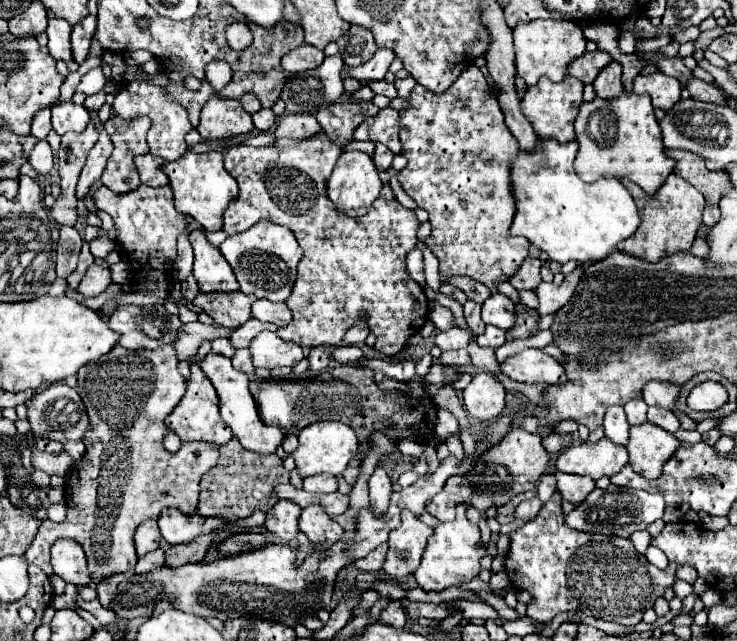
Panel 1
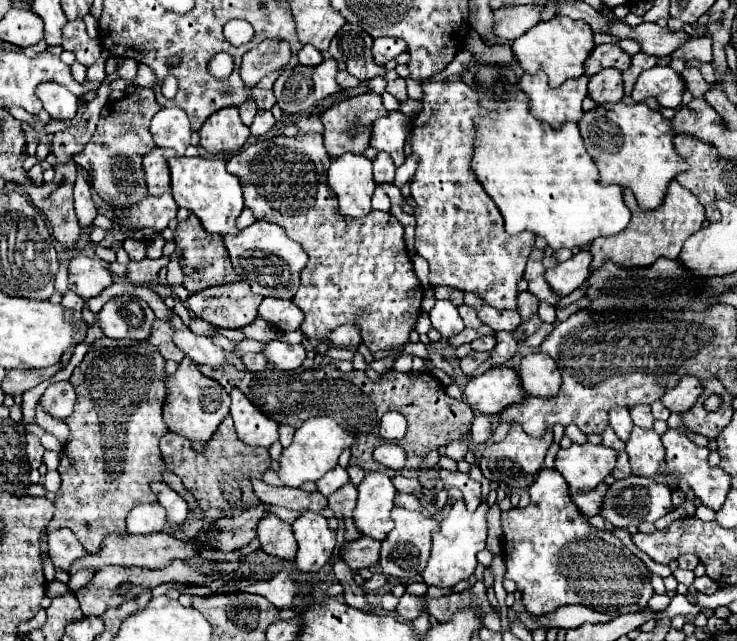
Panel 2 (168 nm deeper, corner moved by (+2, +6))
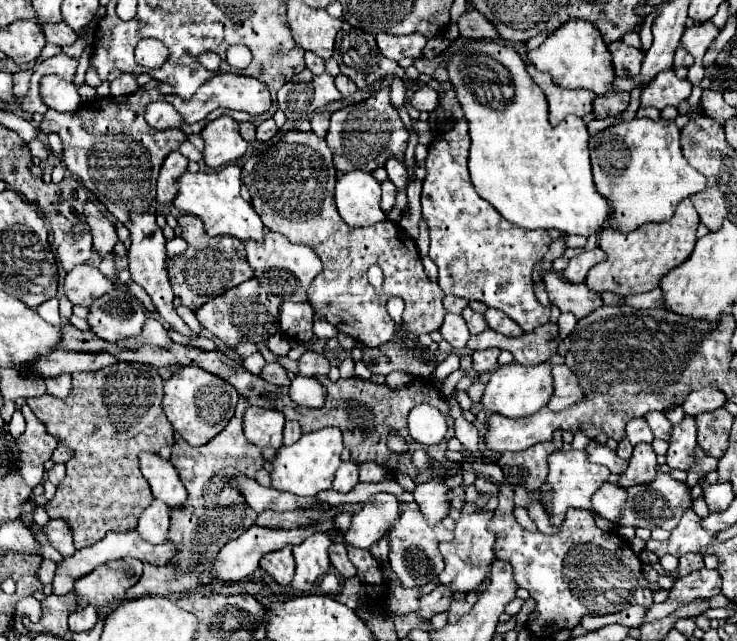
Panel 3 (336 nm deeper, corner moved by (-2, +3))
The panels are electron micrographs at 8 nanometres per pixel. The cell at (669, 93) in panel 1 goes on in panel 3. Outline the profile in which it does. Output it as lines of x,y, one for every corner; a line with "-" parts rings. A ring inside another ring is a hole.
660,71
642,91
642,105
664,109
666,105
678,107
692,93
692,83
688,79
678,79
674,71

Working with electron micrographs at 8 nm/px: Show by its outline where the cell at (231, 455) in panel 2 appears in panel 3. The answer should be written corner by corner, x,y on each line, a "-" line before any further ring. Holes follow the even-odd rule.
240,399
236,405
236,413
212,441
202,447
192,447
184,439
176,439
172,445
172,465
178,471
180,481
188,491
188,501
182,509
170,511
170,531
168,539
174,541
178,555
176,563
168,567
152,567
144,565
144,573
140,581
134,585
138,595
174,595
174,593
188,593
202,583
210,583
214,575
210,573
210,565
218,549
240,537
258,517
258,513
244,501
240,489
232,489
232,477
248,475
256,477
256,473
264,467
262,451
248,443
242,433
242,415
248,407
246,399

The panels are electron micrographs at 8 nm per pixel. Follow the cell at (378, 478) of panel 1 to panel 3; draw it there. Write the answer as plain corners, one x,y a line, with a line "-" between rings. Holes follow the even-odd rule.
376,493
354,515
348,533
344,535
352,547
370,549
398,521
398,499
390,493

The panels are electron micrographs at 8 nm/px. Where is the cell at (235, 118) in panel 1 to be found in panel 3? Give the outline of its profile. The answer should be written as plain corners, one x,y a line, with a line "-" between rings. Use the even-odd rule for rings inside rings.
228,115
210,121
200,135
206,143
202,155
208,167
224,167
238,161
248,149
248,143
240,137
238,123

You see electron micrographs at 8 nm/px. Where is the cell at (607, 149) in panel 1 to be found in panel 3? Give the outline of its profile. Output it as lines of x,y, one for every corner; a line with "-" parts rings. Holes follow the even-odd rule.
636,117
632,121
622,121
618,125
606,127
590,137
590,159
596,189
612,203
614,219
610,219
608,225
620,231
634,231
650,221
668,221
682,199
706,187
706,177
700,171
696,171
682,155
680,129
676,127
674,121
672,121
672,133
668,121
652,121
648,117
642,119

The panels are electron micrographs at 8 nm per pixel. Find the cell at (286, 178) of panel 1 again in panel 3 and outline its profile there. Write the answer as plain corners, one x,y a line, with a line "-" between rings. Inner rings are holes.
288,131
282,137
282,143
276,151
272,153
260,153
250,157
244,167
242,167
242,183
248,187
252,195
252,207
260,215
262,223
270,231
278,231
288,241
292,243
302,243
314,249
314,253
320,257
324,271
314,277
312,285
308,287
308,303
312,305
314,313
332,323
338,331
354,337
366,347
380,347
388,341
392,341
396,333
396,323
390,319
386,311
386,301
390,297
402,297
404,299
404,315
402,315
402,325
412,333
412,335
422,335
430,333
434,329
440,329
446,309
442,307
442,289
438,287
436,281
430,283
430,279
424,273
418,249
414,239
396,223
384,219
372,227
356,227
352,229
342,221
338,215
336,203
334,203
334,183
336,183
336,169
332,163
332,151
328,149
326,141
316,137
312,131
302,133
302,131
-
370,265
380,265
384,271
384,285
382,293
376,293
376,289
368,283
366,271

